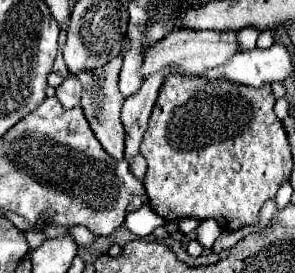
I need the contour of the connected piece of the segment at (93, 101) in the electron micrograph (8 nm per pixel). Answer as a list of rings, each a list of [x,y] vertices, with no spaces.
[[[124,39],[122,43],[122,53],[110,61],[106,67],[102,69],[96,69],[88,75],[78,75],[78,79],[82,81],[84,85],[84,93],[82,93],[82,111],[96,135],[96,139],[100,141],[100,145],[104,147],[104,151],[108,155],[112,155],[114,159],[124,159],[124,143],[126,143],[126,133],[124,133],[124,125],[122,125],[122,119],[120,119],[120,111],[122,111],[122,105],[124,105],[124,97],[122,93],[118,91],[118,75],[120,75],[120,69],[122,69],[122,63],[124,63],[124,53],[130,49],[130,39]]]

